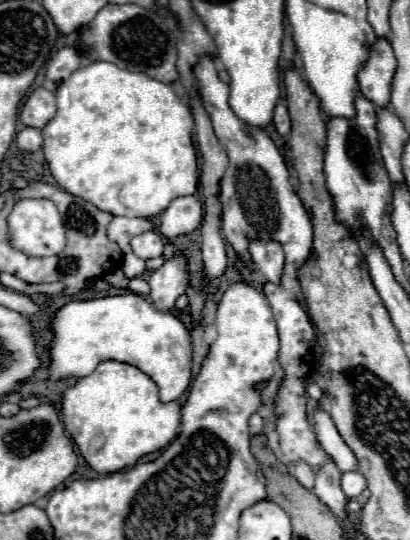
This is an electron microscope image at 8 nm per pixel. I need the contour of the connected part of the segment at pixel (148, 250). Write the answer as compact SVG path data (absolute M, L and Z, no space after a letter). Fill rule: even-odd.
M153 230L143 232L143 234L139 234L139 236L135 236L135 238L131 240L131 250L133 250L139 258L143 258L143 260L161 256L161 254L163 254L163 246L165 246L163 238L161 238L157 232L153 232Z

